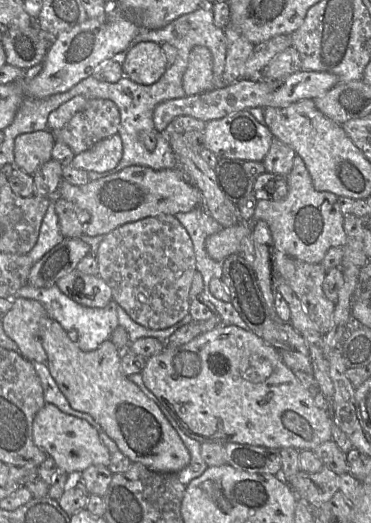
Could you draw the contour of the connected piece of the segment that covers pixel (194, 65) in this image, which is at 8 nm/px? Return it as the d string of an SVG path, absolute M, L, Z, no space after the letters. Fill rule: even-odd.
M195 46L190 51L188 65L183 75L182 83L186 96L192 96L214 89L213 59L207 47Z

